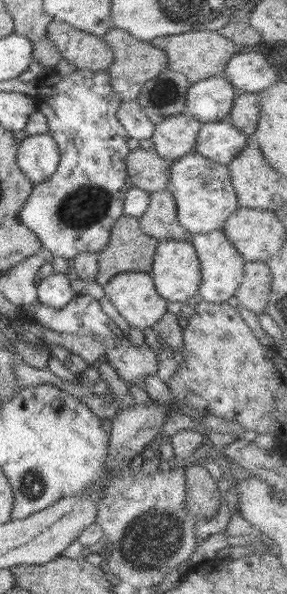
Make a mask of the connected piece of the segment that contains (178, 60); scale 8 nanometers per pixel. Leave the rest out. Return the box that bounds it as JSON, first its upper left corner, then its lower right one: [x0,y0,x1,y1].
[149,31,237,83]

